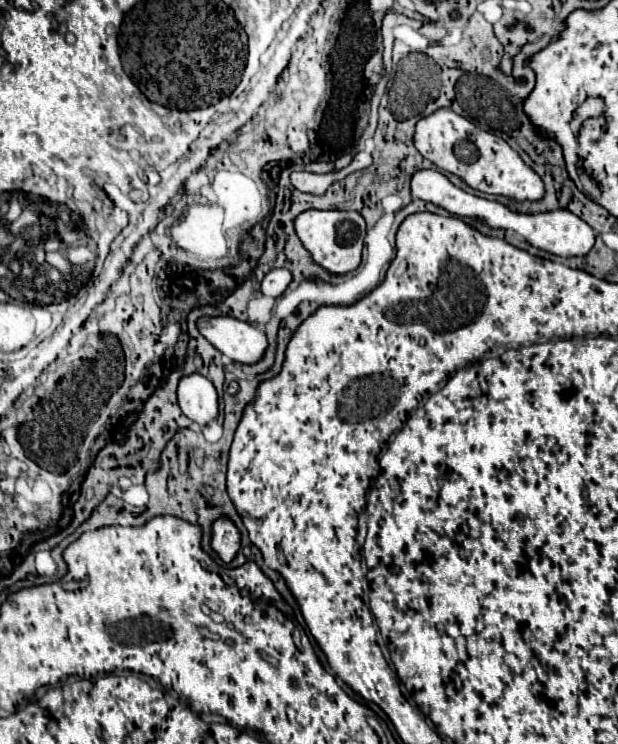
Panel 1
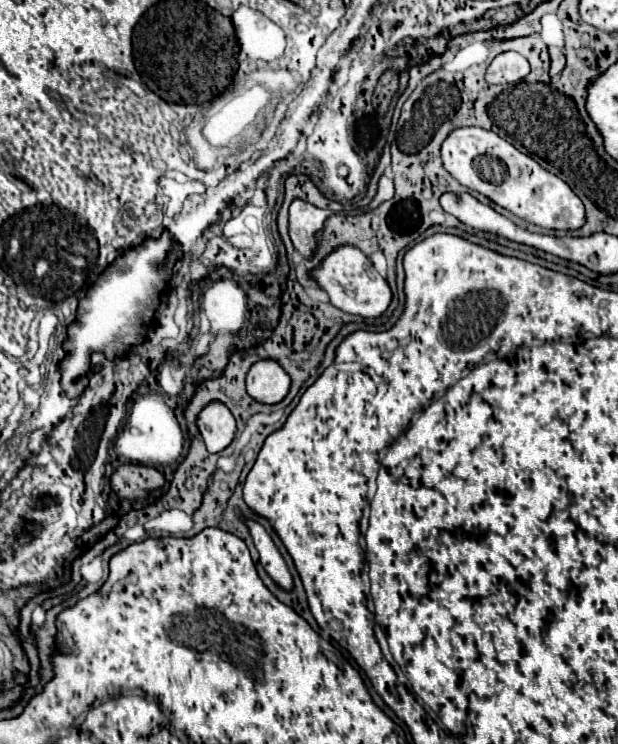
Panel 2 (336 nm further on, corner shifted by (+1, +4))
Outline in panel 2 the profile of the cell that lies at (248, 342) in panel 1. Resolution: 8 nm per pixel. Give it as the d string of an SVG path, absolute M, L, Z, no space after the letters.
M262 358L254 362L246 374L248 394L264 404L280 402L290 388L290 376L274 358Z

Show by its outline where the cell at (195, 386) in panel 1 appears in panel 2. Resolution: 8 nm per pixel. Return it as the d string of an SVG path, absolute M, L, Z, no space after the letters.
M218 400L208 402L198 414L198 430L202 432L204 444L210 452L222 452L234 438L236 422L232 412Z

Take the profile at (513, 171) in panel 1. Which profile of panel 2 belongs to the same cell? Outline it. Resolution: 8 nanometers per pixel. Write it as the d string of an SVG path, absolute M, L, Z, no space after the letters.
M474 126L454 128L442 144L442 162L462 186L484 194L494 204L536 226L568 230L584 224L584 204L572 188L490 130Z

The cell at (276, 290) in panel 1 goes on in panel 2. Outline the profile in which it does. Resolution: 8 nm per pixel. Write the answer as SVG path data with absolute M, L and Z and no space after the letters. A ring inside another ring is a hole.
M340 244L336 246L314 270L310 270L310 278L318 282L318 286L328 294L330 302L348 312L348 314L360 314L364 318L376 318L380 316L392 298L392 292L386 284L386 280L374 270L372 262L364 252L356 246L350 244ZM376 274L376 276L374 276Z

